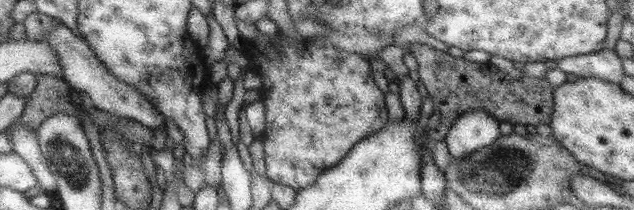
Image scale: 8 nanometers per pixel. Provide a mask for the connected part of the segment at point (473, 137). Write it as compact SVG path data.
M485 110L465 112L457 118L446 137L449 153L455 159L471 155L492 144L501 135L500 122Z

